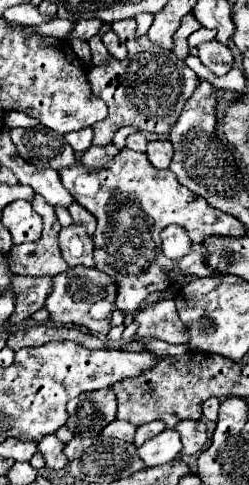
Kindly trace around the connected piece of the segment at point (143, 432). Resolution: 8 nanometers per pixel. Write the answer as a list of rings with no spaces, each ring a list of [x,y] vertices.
[[[152,421],[152,423],[146,423],[146,425],[140,425],[138,431],[136,431],[136,447],[146,443],[148,439],[156,437],[158,433],[162,433],[166,429],[166,425],[162,421]]]

